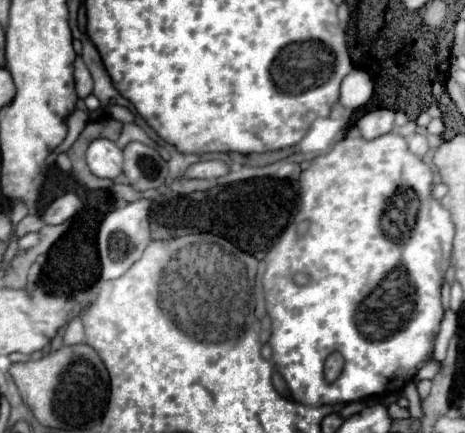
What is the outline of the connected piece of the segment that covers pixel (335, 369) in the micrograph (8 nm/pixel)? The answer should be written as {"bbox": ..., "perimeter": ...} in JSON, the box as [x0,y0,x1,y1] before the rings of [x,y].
{"bbox":[324,353,344,382],"perimeter":[[[339,353],[331,354],[325,361],[324,374],[328,382],[334,382],[340,375],[344,366],[344,359]]]}

